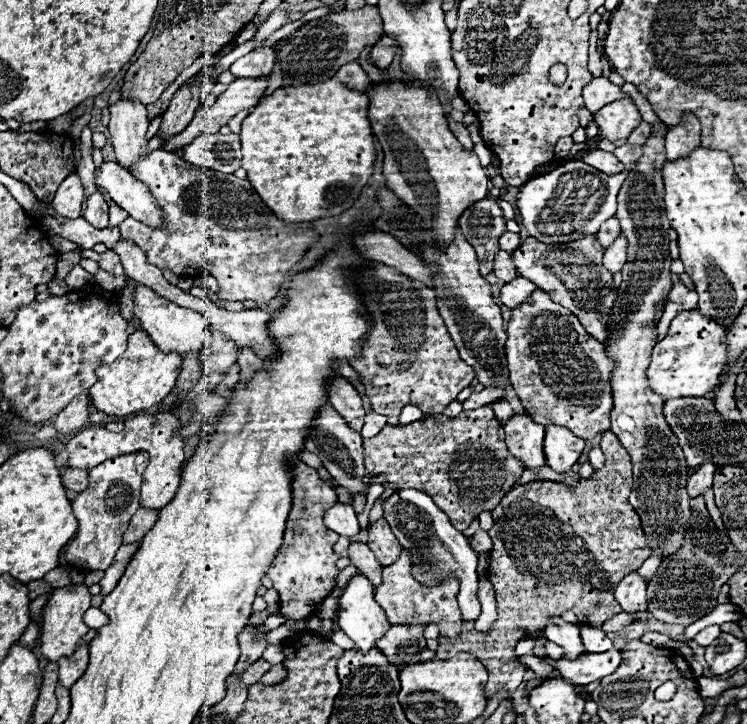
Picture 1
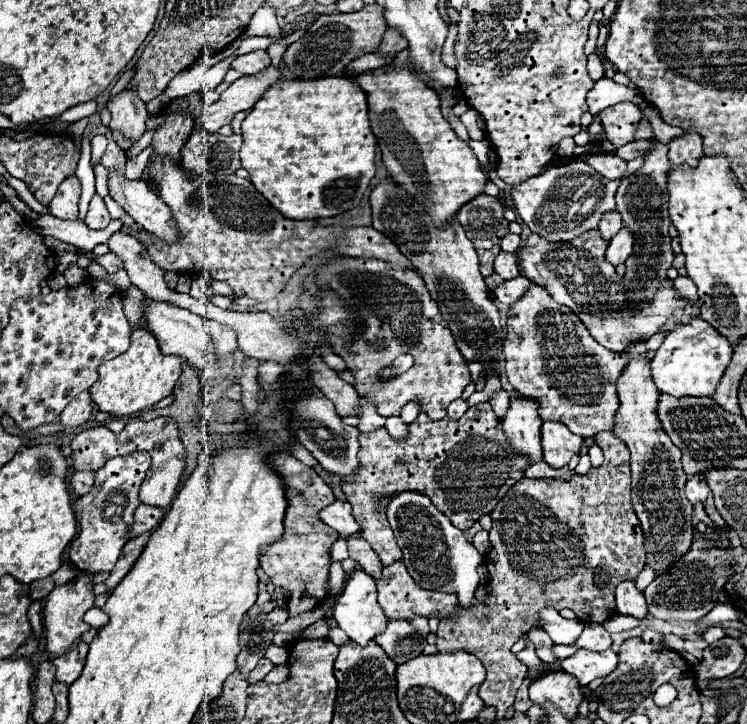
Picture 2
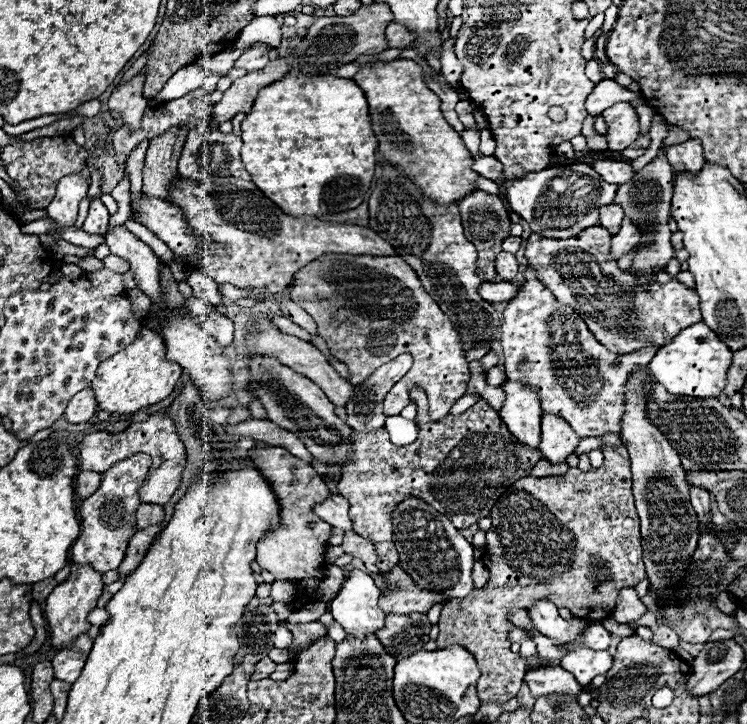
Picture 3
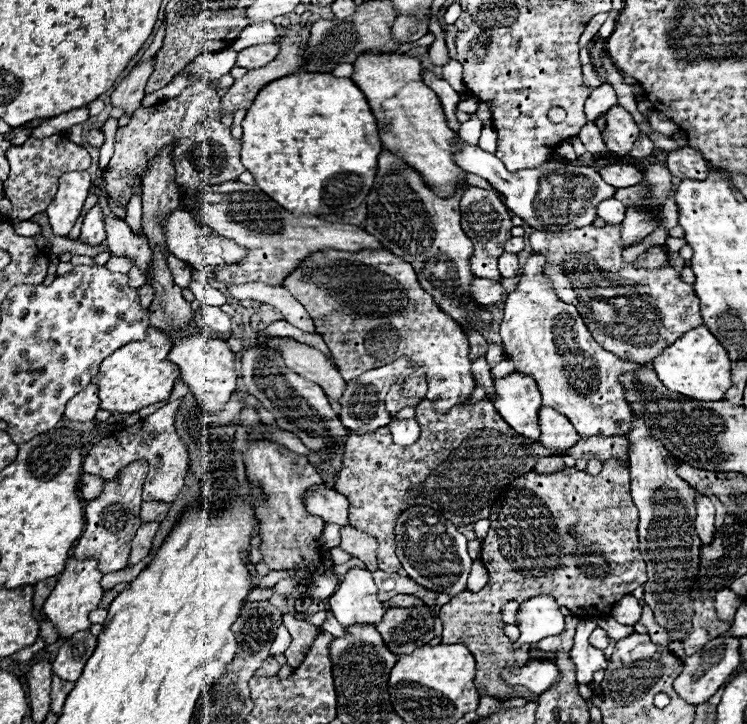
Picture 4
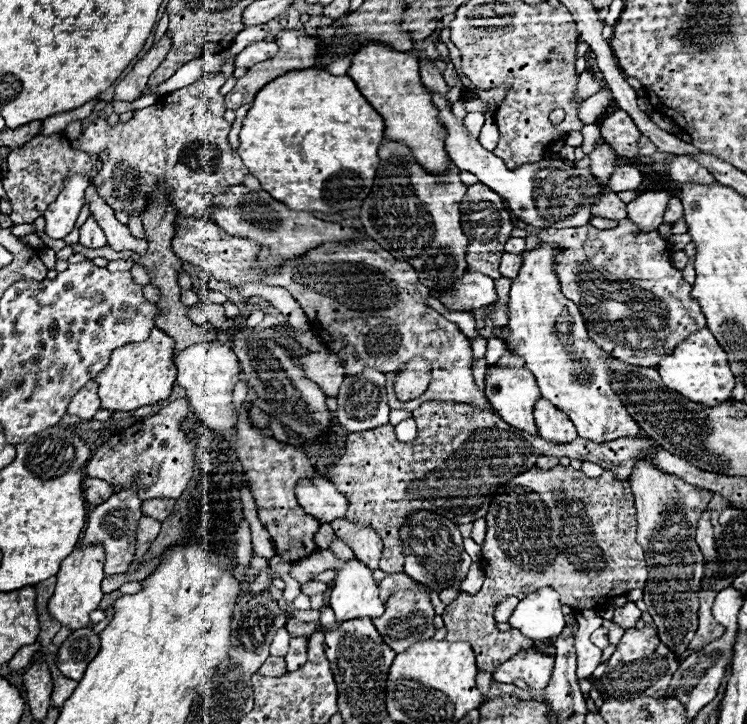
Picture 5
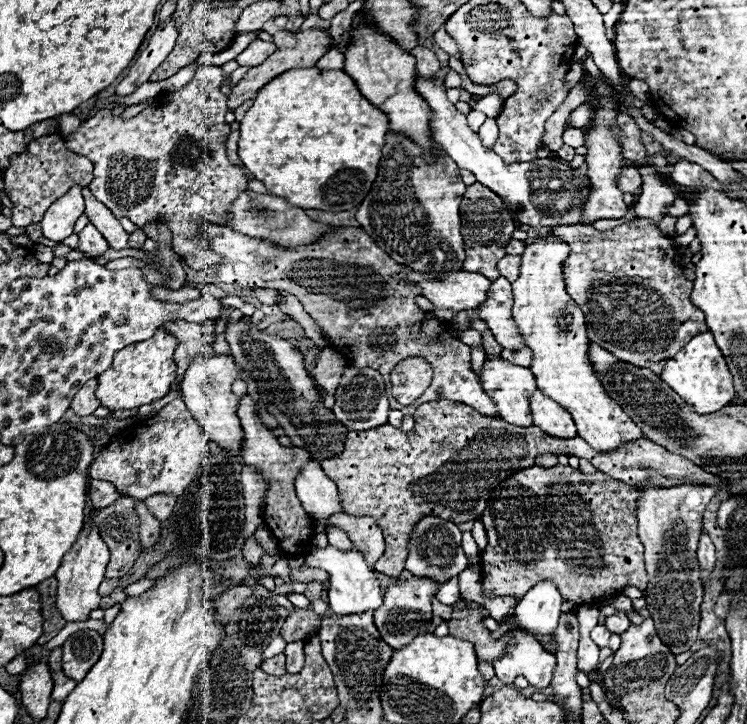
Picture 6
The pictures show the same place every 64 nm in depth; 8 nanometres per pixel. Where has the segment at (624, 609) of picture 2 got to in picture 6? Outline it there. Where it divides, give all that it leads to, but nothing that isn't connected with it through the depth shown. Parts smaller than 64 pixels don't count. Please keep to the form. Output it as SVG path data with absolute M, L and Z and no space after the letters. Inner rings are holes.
M616 612L612 618L606 618L606 624L604 624L612 634L622 634L628 626L630 626L630 620L626 618L624 612Z

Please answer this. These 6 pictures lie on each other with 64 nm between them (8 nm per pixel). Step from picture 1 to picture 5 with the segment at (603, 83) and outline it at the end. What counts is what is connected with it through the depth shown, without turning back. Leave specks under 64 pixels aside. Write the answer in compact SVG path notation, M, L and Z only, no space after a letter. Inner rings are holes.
M600 90L596 92L594 96L590 96L588 100L584 100L578 108L578 118L584 122L584 124L594 124L600 114L606 112L606 108L612 104L612 94L610 90Z

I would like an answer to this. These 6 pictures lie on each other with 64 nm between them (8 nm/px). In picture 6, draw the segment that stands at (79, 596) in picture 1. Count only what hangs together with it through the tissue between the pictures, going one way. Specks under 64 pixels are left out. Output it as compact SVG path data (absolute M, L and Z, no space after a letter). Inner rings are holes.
M94 508L90 512L90 518L84 522L82 532L78 534L76 542L72 544L72 548L66 552L58 572L56 572L56 580L58 580L58 596L56 596L56 606L62 614L62 618L66 622L82 622L88 618L88 614L92 610L98 608L100 604L100 596L98 596L98 586L104 580L104 570L108 566L108 546L102 542L98 528L92 526L92 518L98 510Z

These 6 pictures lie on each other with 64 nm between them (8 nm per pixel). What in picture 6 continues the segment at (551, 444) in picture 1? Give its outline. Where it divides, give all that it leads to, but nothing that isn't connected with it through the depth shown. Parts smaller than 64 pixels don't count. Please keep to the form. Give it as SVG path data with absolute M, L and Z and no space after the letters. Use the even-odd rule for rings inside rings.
M540 390L530 396L530 408L534 416L534 426L542 428L546 434L554 438L574 438L576 424L570 418L570 412L562 410L558 402L546 398Z

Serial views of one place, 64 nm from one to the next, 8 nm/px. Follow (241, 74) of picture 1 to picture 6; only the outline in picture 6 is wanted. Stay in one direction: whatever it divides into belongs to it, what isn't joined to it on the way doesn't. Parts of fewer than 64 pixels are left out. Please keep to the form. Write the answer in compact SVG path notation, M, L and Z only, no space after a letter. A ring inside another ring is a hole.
M254 40L254 42L236 58L236 62L238 62L240 66L248 66L248 68L260 66L270 54L274 54L274 50L276 50L276 46L274 46L272 42Z

